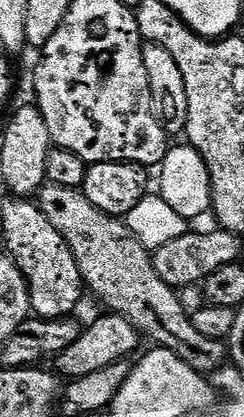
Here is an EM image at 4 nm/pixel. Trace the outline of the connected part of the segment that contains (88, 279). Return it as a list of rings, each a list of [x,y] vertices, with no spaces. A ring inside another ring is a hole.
[[[49,182],[41,187],[36,195],[35,202],[40,206],[47,220],[62,234],[63,240],[70,246],[75,260],[78,262],[79,272],[82,274],[84,285],[105,305],[106,311],[121,314],[132,323],[145,337],[154,338],[156,345],[162,350],[170,350],[179,360],[183,360],[191,368],[206,376],[213,373],[227,362],[227,346],[222,339],[203,336],[193,327],[190,311],[185,311],[181,298],[174,287],[169,286],[161,279],[159,272],[155,272],[152,253],[144,244],[133,236],[129,227],[120,217],[99,212],[91,200],[87,200],[84,189],[63,188],[59,184]]]

